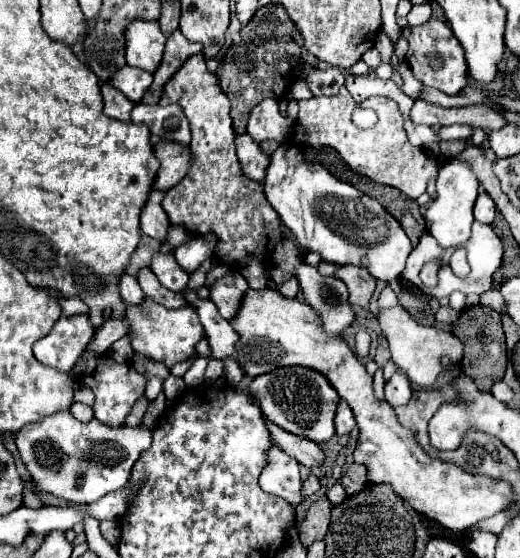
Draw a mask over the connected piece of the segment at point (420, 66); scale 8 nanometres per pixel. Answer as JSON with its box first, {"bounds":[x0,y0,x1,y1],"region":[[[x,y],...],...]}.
{"bounds":[403,17,467,95],"region":[[[431,17],[427,23],[417,27],[407,25],[403,29],[403,37],[409,41],[407,63],[413,75],[423,85],[431,85],[447,95],[457,95],[467,85],[467,71],[465,71],[465,57],[461,51],[461,43],[457,43],[457,37],[453,35],[453,31],[449,31],[449,25],[443,19]]]}

